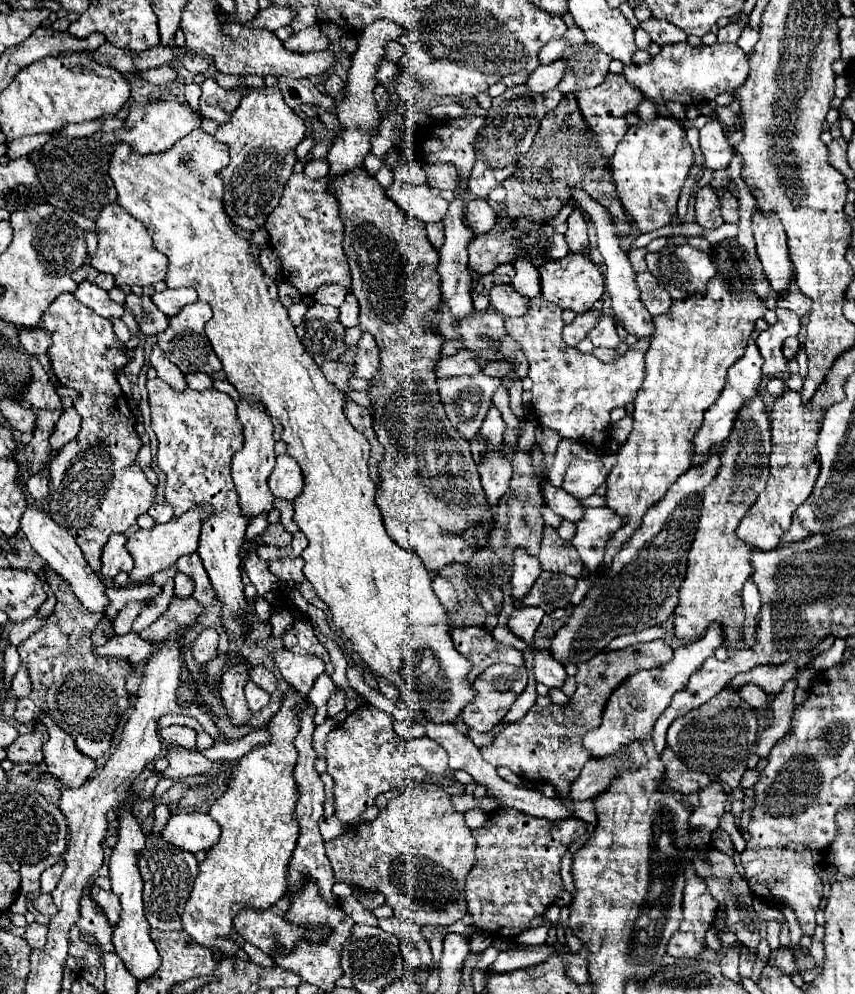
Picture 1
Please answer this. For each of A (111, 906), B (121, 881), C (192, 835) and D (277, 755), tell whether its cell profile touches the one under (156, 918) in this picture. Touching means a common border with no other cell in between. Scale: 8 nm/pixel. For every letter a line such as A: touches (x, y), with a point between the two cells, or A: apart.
A: apart
B: touches (142, 883)
C: touches (174, 844)
D: touches (188, 896)

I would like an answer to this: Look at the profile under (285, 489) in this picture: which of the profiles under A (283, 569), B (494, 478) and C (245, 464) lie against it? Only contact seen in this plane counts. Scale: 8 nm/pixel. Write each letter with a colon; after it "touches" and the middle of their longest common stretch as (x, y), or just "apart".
A: apart
B: apart
C: touches (268, 478)

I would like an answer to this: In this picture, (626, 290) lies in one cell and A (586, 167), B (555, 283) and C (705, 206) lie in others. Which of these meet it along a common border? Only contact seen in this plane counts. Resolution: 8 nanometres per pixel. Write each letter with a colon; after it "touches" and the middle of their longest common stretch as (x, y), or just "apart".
A: touches (600, 205)
B: touches (604, 283)
C: apart

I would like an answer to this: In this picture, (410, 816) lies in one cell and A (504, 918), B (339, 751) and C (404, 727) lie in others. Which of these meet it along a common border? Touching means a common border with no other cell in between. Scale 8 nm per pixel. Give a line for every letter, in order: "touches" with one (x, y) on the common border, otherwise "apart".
A: touches (469, 871)
B: touches (415, 785)
C: apart

